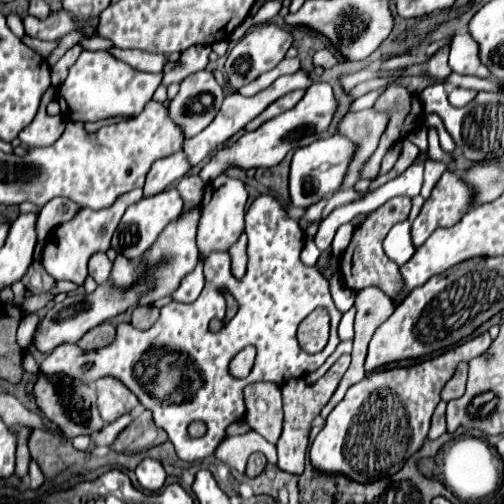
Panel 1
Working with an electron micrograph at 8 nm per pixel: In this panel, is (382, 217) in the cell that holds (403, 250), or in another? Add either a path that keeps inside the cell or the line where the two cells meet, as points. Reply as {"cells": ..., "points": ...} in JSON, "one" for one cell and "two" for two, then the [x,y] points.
{"cells":"two","points":[[399,266],[391,259],[388,259],[388,256],[384,253],[383,242],[389,235],[390,229],[396,223],[407,220]]}

